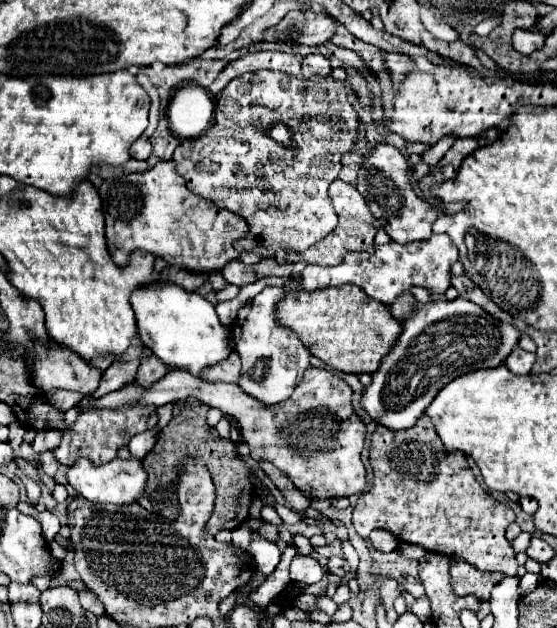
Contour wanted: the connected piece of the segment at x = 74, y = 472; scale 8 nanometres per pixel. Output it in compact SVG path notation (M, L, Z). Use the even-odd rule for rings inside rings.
M130 457L130 459L112 459L106 465L94 467L88 459L78 459L70 469L68 469L68 483L78 491L78 495L86 497L90 503L112 503L112 505L132 505L138 501L138 497L146 489L148 473L142 469L142 459Z

